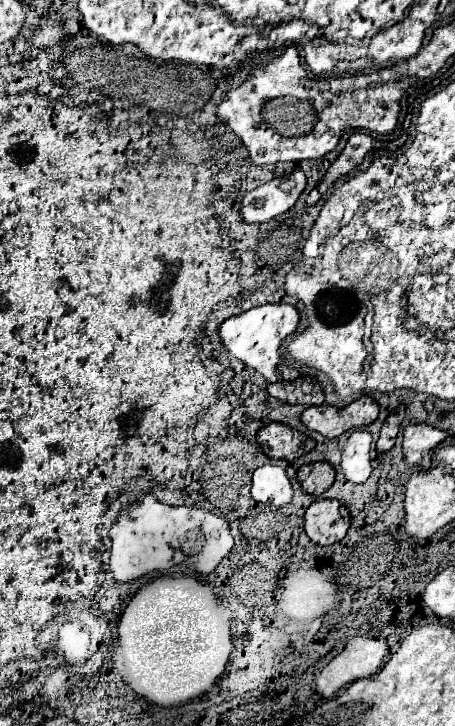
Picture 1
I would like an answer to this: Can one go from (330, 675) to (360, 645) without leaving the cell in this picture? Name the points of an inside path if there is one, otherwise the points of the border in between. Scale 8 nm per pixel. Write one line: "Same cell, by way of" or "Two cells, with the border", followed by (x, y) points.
Same cell, by way of (348, 660)

